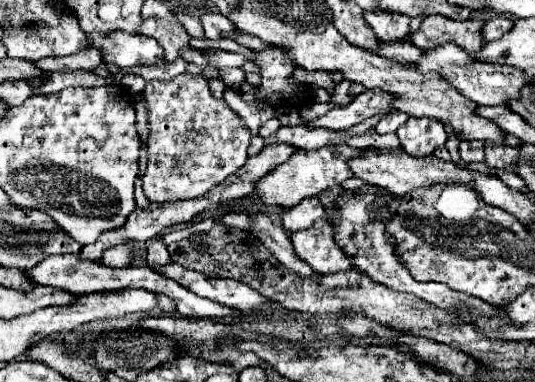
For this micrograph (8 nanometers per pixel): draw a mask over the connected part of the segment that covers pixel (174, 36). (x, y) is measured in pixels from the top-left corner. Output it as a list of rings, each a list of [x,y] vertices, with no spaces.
[[[147,18],[143,20],[143,24],[139,26],[139,34],[143,36],[151,36],[159,42],[159,46],[163,48],[163,58],[167,62],[177,60],[179,56],[179,48],[183,44],[189,44],[189,34],[185,32],[185,28],[177,22],[167,22],[161,18]]]

